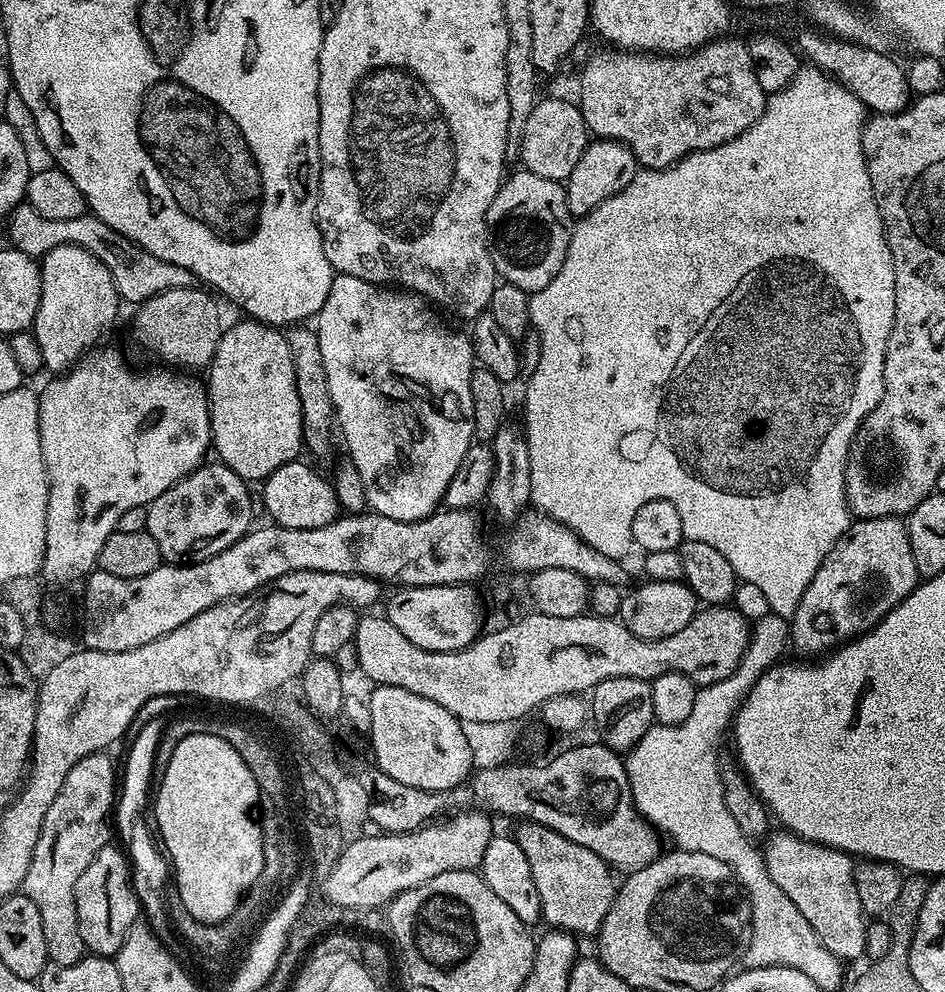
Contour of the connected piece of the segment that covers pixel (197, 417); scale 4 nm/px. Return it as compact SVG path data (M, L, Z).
M105 346L97 347L95 350L89 351L87 354L80 357L80 360L69 368L67 372L57 375L52 378L52 381L45 386L44 389L39 389L38 395L40 398L40 413L38 414L38 432L40 441L42 442L42 458L44 459L44 471L48 473L48 501L46 502L46 550L44 551L44 561L39 570L39 575L44 576L44 580L48 584L72 584L83 581L97 567L100 555L102 554L102 546L106 546L106 538L110 538L112 532L117 531L120 527L120 519L122 514L126 514L126 510L134 510L135 508L143 508L151 504L154 498L158 498L158 494L162 494L166 490L170 490L170 486L174 486L182 478L186 478L192 473L195 468L199 468L205 463L207 452L212 448L212 427L210 426L210 410L208 409L208 390L203 383L200 384L195 380L195 375L189 374L184 370L173 370L168 366L159 366L160 368L152 368L149 372L135 372L132 368L127 368L124 365L124 356L116 348L104 348Z

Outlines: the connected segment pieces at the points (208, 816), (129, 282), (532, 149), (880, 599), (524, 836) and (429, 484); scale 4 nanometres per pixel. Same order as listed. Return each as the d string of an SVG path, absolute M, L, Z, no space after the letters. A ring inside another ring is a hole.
M190 734L182 738L178 746L174 746L174 754L170 754L170 766L166 766L166 778L158 781L157 788L160 789L154 792L154 828L174 873L176 892L180 895L179 907L198 922L223 925L240 901L245 899L247 892L244 891L259 881L260 872L266 867L264 835L254 815L260 798L254 774L250 774L250 766L242 762L238 750L234 750L230 742L214 734Z
M20 204L12 210L8 222L8 234L12 238L11 245L32 257L43 257L54 246L66 244L80 245L90 250L112 271L114 286L118 290L121 301L128 303L129 300L132 306L139 306L166 290L197 287L196 276L190 274L190 270L182 270L182 266L174 266L174 262L162 262L162 258L154 258L154 254L150 254L144 248L136 247L131 240L118 234L112 227L106 226L101 219L90 212L78 218L70 218L69 221L54 221L42 218L27 204Z
M537 99L530 118L526 121L526 130L522 130L522 146L519 163L527 171L538 174L538 178L550 178L567 181L568 175L578 166L584 148L590 143L590 133L580 113L579 103L568 100Z
M899 516L857 519L810 578L802 602L790 617L791 647L824 654L835 649L838 642L869 632L915 590L917 583L907 523Z
M524 822L514 832L526 862L530 862L530 874L534 874L534 886L538 886L538 898L542 902L540 915L543 923L562 932L571 932L577 938L595 937L599 933L606 914L610 914L618 887L613 869L594 850L570 842L562 834L541 824Z
M337 275L333 279L330 294L322 310L314 320L318 346L322 346L322 363L326 365L326 378L330 382L330 398L336 408L335 423L339 431L340 428L344 431L344 444L348 447L347 459L357 468L365 486L367 507L379 516L394 518L407 524L424 520L441 507L446 490L450 486L450 478L454 478L454 470L458 470L458 462L462 462L462 454L466 454L466 450L474 442L474 398L470 398L470 378L474 371L472 341L465 333L463 336L462 333L440 324L436 315L437 309L415 292L371 284L353 276Z

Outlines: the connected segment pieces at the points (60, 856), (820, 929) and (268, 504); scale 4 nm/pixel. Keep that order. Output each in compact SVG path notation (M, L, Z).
M96 752L93 756L84 756L70 770L70 774L66 774L66 782L62 786L62 790L58 790L58 798L54 798L54 802L50 802L50 810L46 810L46 818L42 822L42 834L38 834L38 846L34 846L34 858L30 858L30 870L26 870L26 878L24 879L23 895L30 901L34 902L34 906L38 906L38 918L42 918L42 935L46 937L46 950L48 951L48 959L58 966L74 966L74 962L84 959L86 949L82 942L82 934L78 930L78 906L76 905L76 883L78 878L82 878L82 870L86 870L86 866L90 866L90 862L94 858L94 854L98 854L100 848L109 847L108 840L108 824L110 828L110 813L114 808L114 801L118 796L118 768L112 765L112 760L108 754L104 752Z
M787 830L769 831L762 844L766 870L779 887L798 906L811 929L826 949L840 961L861 959L866 950L869 921L854 886L856 864L853 857L827 844L816 844Z
M303 459L292 460L286 466L278 466L274 474L270 474L267 480L263 481L264 488L264 508L268 511L268 516L273 525L282 528L293 528L294 530L314 530L318 526L326 526L334 522L341 515L342 509L339 498L333 488L333 481L324 476L319 476L308 464L303 464Z

